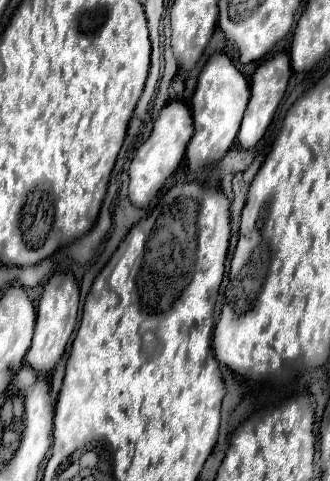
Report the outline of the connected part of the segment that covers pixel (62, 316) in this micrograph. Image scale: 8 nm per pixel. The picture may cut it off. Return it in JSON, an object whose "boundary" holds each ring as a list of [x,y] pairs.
{"boundary":[[[55,274],[43,288],[43,296],[37,306],[37,324],[31,348],[25,356],[25,362],[39,374],[47,376],[59,358],[65,352],[65,346],[75,330],[77,324],[77,312],[79,312],[79,286],[75,286],[73,274]]]}

